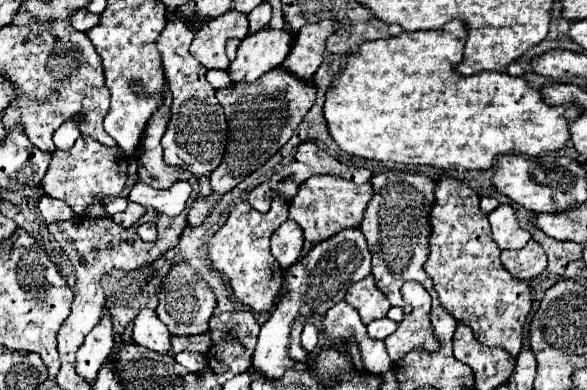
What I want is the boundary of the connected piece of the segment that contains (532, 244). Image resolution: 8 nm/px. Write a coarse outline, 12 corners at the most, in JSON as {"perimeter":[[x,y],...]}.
{"perimeter":[[536,240],[520,250],[502,250],[502,264],[516,278],[530,280],[546,268]]}

